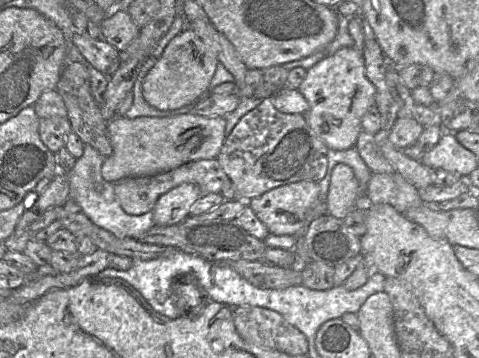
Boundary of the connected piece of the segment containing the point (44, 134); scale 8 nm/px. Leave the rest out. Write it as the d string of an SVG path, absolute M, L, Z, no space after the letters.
M56 89L44 92L33 104L39 119L39 135L42 142L54 154L65 147L72 131L67 109Z

